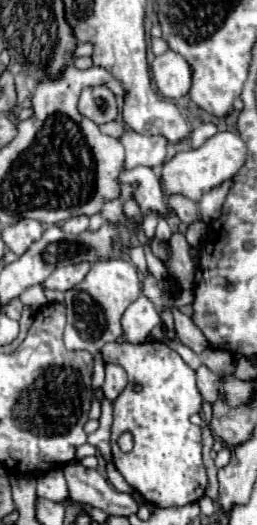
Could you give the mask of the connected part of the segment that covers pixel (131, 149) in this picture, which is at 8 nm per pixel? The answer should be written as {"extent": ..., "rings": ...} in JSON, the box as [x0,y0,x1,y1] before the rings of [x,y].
{"extent":[120,130,168,168],"rings":[[[124,130],[120,136],[122,146],[126,148],[126,158],[124,158],[124,168],[136,168],[136,166],[160,166],[166,160],[166,148],[168,142],[160,136],[142,136],[136,134],[134,130]]]}

